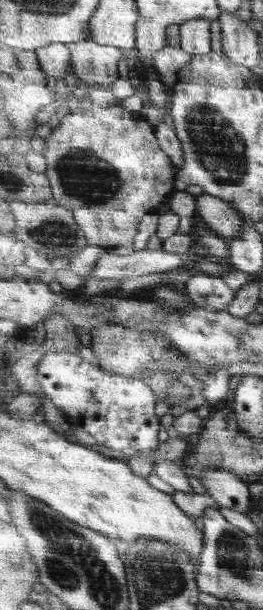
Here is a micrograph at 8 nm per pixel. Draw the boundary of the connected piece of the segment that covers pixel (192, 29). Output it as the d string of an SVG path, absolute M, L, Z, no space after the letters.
M195 19L180 25L181 46L192 55L201 56L213 52L211 20Z

